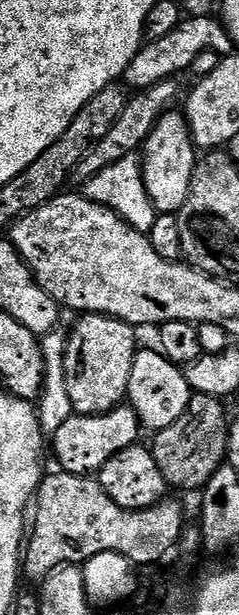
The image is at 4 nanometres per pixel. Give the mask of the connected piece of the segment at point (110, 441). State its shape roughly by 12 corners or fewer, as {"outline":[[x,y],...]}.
{"outline":[[130,406],[72,414],[53,437],[55,460],[91,476],[139,439]]}

